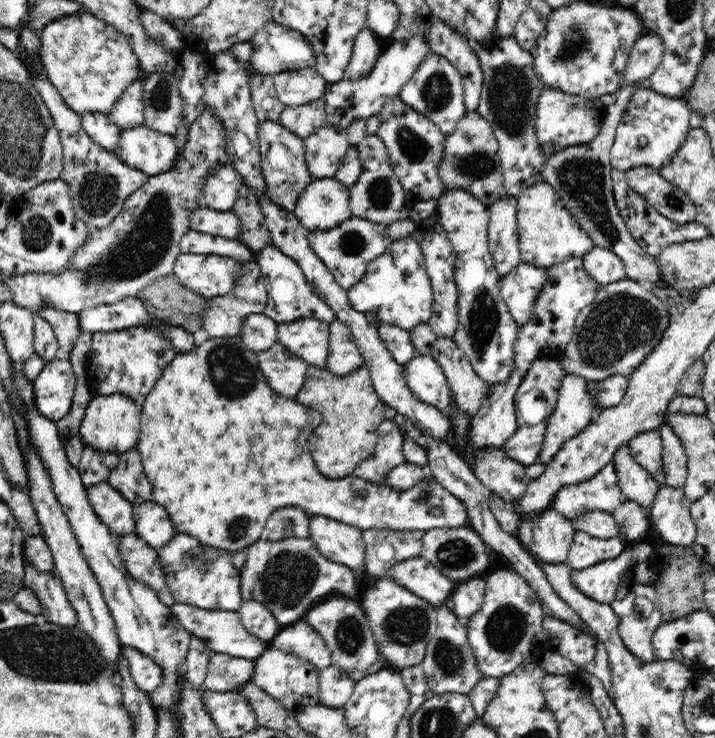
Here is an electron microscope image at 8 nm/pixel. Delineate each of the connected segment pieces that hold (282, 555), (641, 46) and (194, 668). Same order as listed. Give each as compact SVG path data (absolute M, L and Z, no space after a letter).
M309 536L279 541L260 538L247 547L246 563L240 569L242 598L265 604L283 626L304 619L314 604L330 597L360 599L364 587L360 586L357 574L347 566L327 560Z
M645 32L630 50L630 58L624 68L625 78L623 86L632 86L632 84L640 84L642 80L649 78L656 70L664 56L664 41L658 34Z
M190 635L188 654L184 663L184 677L192 687L196 689L202 688L213 653L212 650L206 647L204 641Z

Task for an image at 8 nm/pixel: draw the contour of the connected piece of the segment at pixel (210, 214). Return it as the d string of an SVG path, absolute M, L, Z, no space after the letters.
M200 206L190 216L190 228L212 236L236 240L240 234L240 219L234 211L222 212Z

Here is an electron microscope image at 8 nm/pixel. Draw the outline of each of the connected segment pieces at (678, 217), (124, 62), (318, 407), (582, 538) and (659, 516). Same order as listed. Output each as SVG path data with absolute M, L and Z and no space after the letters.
M638 166L625 171L628 179L629 187L648 201L660 214L666 218L678 222L678 224L686 224L692 222L696 216L696 205L678 187L670 184L660 173L659 169L651 166Z
M89 11L82 14L70 14L62 16L58 20L49 22L40 30L40 63L46 70L50 82L56 87L61 99L78 114L86 112L106 112L112 110L116 100L122 96L122 92L140 78L144 78L139 60L134 54L128 39L111 24L94 16Z
M309 365L303 387L294 399L304 407L322 415L322 424L314 430L310 444L312 444L312 456L317 469L326 478L334 480L352 475L357 466L373 454L378 440L378 428L385 421L384 408L387 408L387 405L380 400L380 396L374 390L368 367L362 365L344 376L338 376L327 368Z
M578 530L573 538L567 565L574 570L582 570L592 565L618 558L622 551L630 546L622 536L602 540Z
M661 485L649 508L650 522L665 544L692 546L696 527L691 517L691 504L683 489Z

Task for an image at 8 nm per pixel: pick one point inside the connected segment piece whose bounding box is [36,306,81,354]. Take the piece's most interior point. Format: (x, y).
(65, 325)

